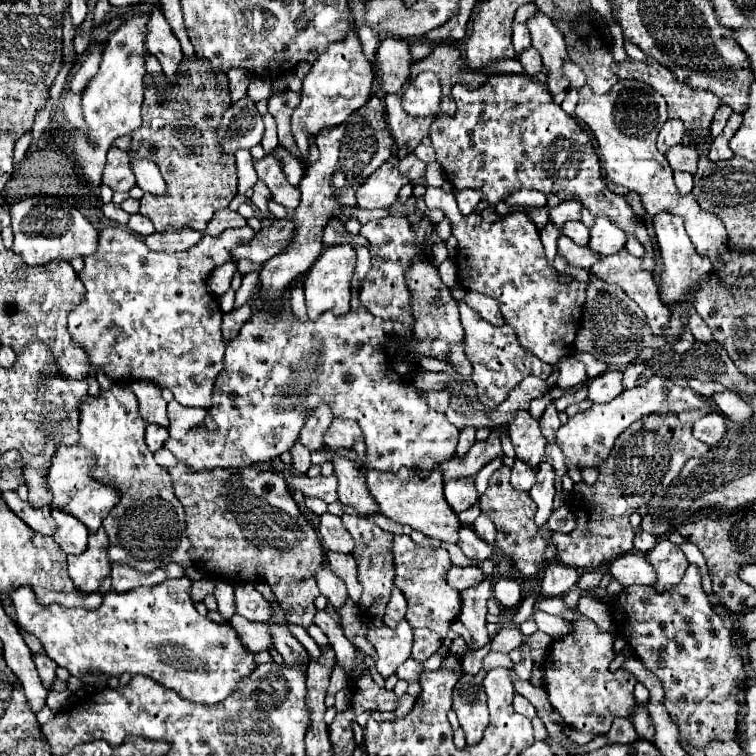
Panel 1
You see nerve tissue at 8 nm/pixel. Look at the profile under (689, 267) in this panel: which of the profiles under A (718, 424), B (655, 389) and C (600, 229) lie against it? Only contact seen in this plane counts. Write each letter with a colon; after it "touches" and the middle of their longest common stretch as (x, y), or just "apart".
A: apart
B: apart
C: apart

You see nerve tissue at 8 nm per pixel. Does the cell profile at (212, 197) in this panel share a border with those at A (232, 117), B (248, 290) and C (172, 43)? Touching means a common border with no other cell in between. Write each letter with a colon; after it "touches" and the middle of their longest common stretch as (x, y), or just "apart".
A: touches (217, 131)
B: apart
C: touches (176, 74)

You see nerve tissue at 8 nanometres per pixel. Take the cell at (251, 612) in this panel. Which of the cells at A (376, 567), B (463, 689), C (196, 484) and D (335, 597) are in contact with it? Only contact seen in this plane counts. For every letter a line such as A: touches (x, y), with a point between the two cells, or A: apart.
A: apart
B: apart
C: touches (245, 583)
D: apart

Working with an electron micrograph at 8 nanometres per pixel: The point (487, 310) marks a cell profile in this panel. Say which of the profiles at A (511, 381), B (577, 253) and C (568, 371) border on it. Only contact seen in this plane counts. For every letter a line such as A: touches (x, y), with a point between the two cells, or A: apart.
A: touches (480, 316)
B: apart
C: apart

